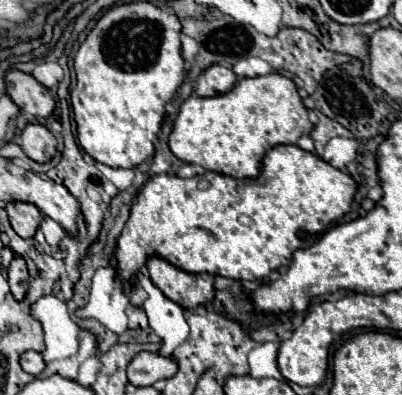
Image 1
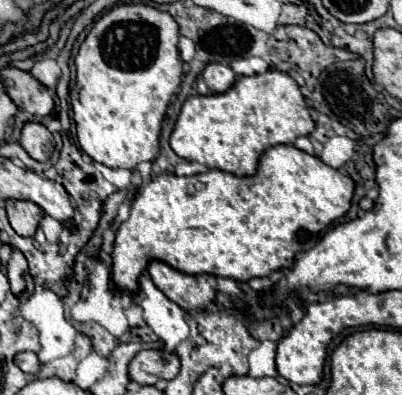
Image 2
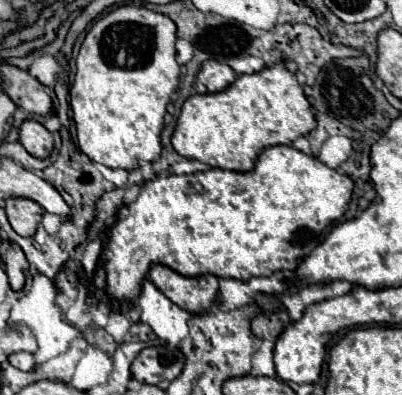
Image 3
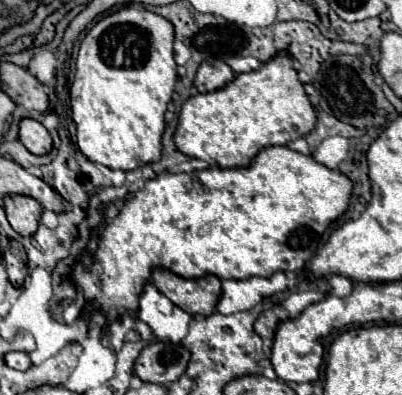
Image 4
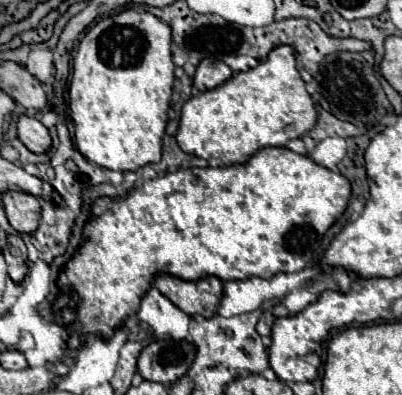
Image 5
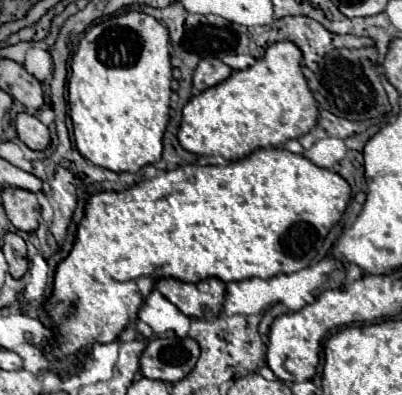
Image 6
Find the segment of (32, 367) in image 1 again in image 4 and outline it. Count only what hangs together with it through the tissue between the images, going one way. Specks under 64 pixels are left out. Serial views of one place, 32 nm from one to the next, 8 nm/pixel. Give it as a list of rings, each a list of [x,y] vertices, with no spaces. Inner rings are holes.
[[[8,352],[8,356],[4,356],[4,358],[6,358],[6,364],[16,370],[28,370],[32,366],[30,356],[26,352]]]

